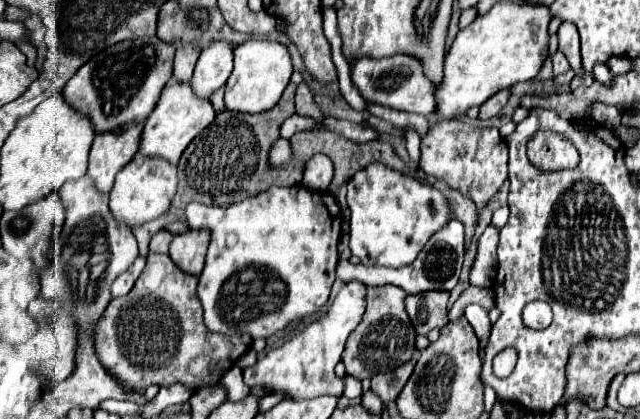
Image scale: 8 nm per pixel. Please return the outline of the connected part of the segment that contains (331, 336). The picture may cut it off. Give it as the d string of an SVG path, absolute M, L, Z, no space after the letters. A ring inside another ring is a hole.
M353 280L341 288L329 312L307 326L301 334L285 342L281 348L267 352L257 364L243 370L243 380L247 386L261 386L273 394L283 394L285 400L317 398L323 394L341 396L343 382L335 376L335 366L341 360L347 336L359 324L365 312L365 284Z

